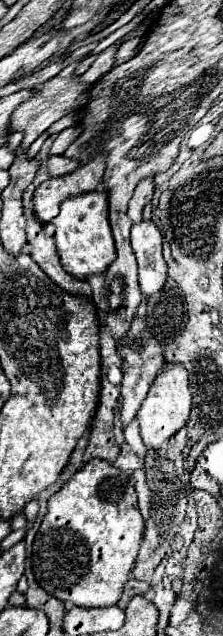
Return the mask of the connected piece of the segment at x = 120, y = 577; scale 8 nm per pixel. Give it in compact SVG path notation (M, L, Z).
M99 458L87 462L49 498L49 512L35 536L32 566L35 580L47 594L81 608L117 604L133 570L145 520L137 504L131 476Z

